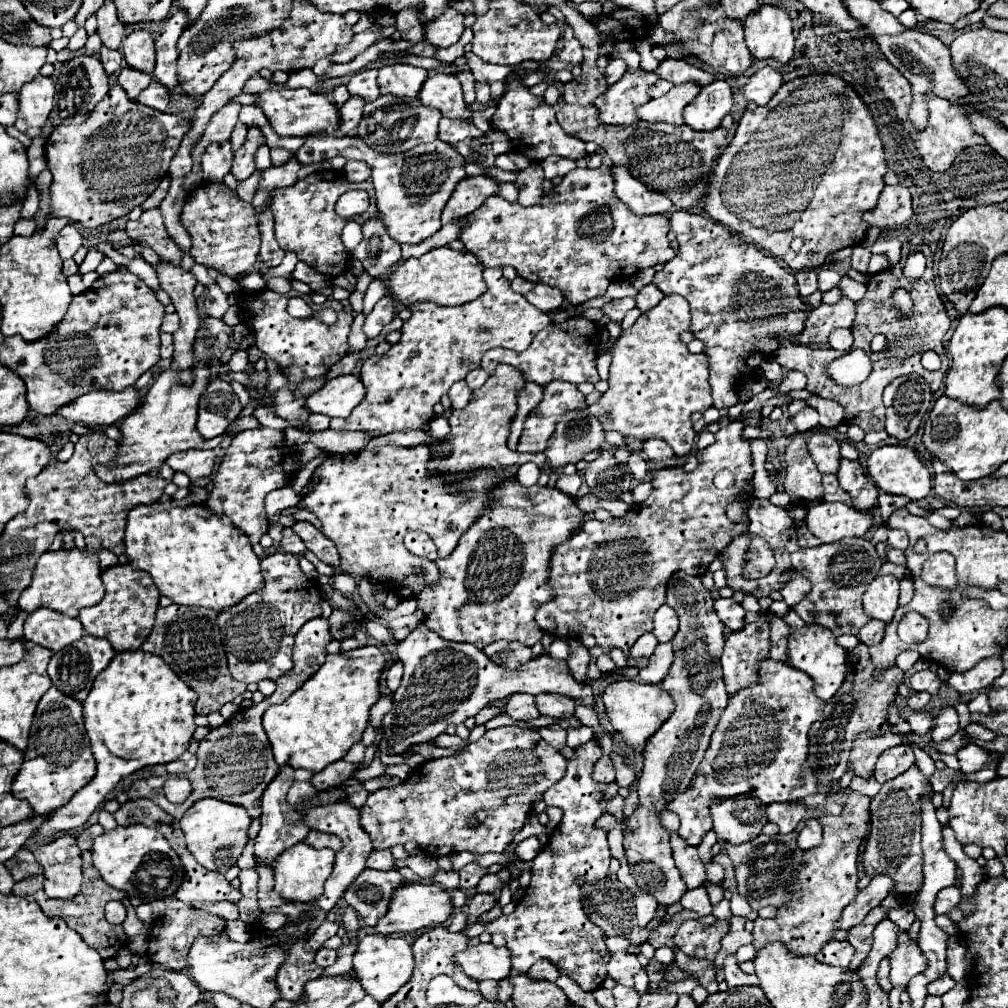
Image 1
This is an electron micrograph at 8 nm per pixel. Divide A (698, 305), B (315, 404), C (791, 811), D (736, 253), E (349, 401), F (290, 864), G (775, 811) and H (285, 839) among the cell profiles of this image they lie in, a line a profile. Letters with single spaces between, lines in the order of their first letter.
A D
B E
C G
F
H

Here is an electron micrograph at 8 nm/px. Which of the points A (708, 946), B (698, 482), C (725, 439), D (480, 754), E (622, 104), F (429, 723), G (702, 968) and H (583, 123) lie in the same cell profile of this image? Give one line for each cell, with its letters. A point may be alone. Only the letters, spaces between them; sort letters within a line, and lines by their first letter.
A
B C
D
E
F
G
H

